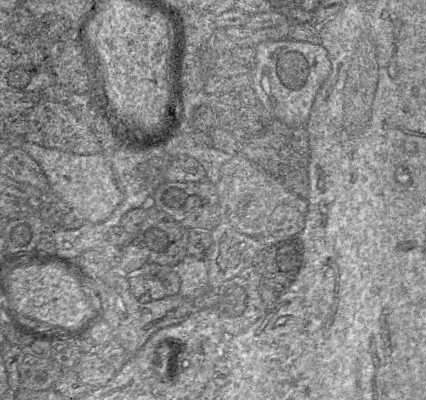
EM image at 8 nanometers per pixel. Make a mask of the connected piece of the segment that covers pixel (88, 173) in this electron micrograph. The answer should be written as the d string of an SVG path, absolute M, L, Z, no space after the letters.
M24 141L22 148L38 163L46 176L49 194L64 208L78 211L85 221L101 223L108 219L123 199L105 153L80 155L56 148L46 148Z

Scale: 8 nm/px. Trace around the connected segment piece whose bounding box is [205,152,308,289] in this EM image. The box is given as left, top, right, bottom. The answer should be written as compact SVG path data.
M242 153L224 163L216 183L219 202L219 219L211 231L212 243L205 258L211 289L252 265L255 256L263 249L297 236L304 228L308 202Z

